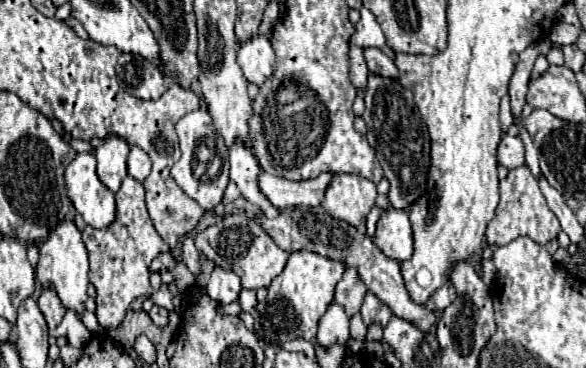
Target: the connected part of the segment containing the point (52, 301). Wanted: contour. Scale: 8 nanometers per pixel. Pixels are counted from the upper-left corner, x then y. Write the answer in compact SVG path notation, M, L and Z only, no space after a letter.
M45 288L45 290L41 292L37 304L39 304L39 308L41 308L41 312L43 312L45 320L47 320L47 326L49 326L49 328L59 326L59 322L61 322L63 316L65 316L65 306L61 306L61 300L57 298L57 292Z

